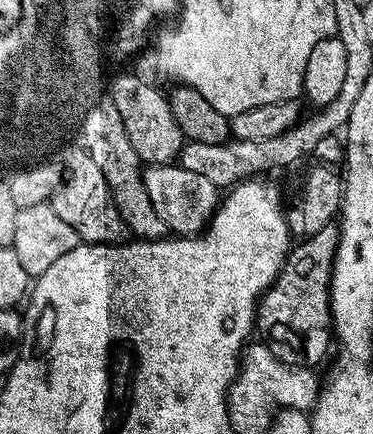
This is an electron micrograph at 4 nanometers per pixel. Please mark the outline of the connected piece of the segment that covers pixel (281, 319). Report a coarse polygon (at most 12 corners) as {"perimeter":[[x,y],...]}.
{"perimeter":[[337,222],[295,242],[256,331],[289,367],[332,351]]}

